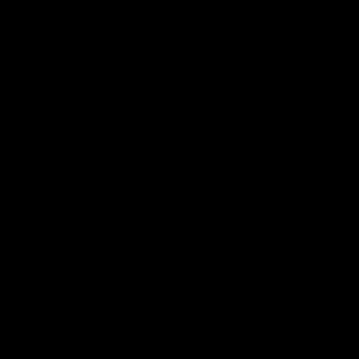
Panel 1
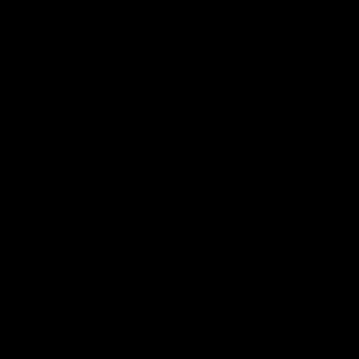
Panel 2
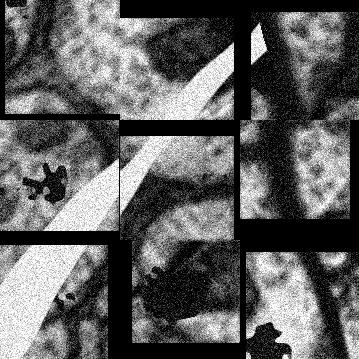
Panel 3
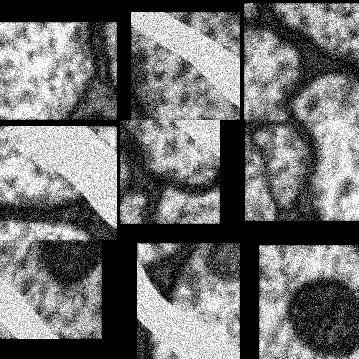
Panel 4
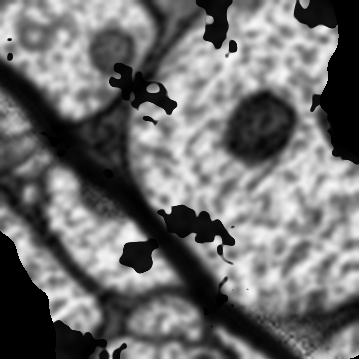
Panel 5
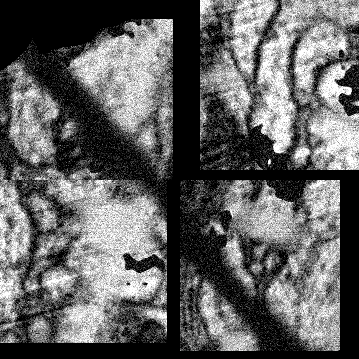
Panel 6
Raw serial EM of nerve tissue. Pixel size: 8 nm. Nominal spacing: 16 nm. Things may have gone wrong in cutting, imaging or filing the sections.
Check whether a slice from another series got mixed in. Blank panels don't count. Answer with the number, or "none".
6

